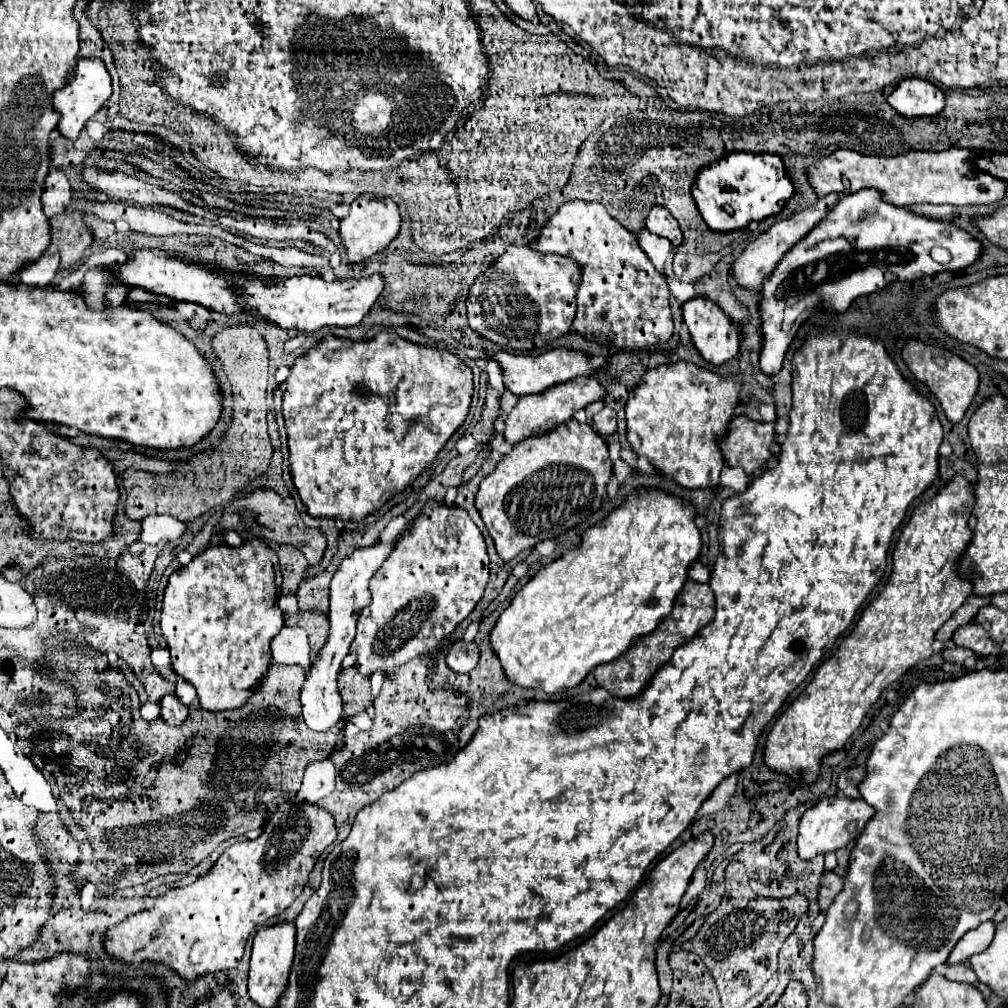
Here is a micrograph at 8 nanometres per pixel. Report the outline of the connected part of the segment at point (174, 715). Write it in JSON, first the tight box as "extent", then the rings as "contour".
{"extent":[161,694,187,726],"contour":[[[167,694],[161,700],[161,716],[167,724],[179,726],[187,718],[187,706],[175,694]]]}

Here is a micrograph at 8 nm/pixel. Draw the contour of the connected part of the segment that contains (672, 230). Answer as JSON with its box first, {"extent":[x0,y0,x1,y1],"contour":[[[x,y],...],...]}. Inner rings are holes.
{"extent":[645,206,683,246],"contour":[[[653,206],[647,220],[645,220],[645,228],[657,236],[667,238],[673,246],[679,246],[683,242],[683,234],[679,230],[677,220],[671,216],[671,212],[667,208],[661,206]]]}

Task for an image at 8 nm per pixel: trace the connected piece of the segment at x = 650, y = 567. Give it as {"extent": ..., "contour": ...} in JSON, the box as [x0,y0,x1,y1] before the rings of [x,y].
{"extent":[491,490,701,694],"contour":[[[651,490],[651,492],[639,492],[639,494],[631,494],[627,498],[625,504],[621,504],[619,508],[615,508],[605,520],[603,524],[599,526],[593,526],[589,528],[585,534],[583,534],[583,542],[581,546],[577,548],[571,548],[567,550],[559,560],[555,560],[553,564],[541,568],[513,598],[511,606],[499,616],[493,632],[491,632],[491,646],[495,650],[495,654],[499,656],[501,664],[503,664],[503,670],[507,672],[507,678],[513,682],[513,684],[519,684],[523,688],[539,688],[547,694],[557,694],[557,692],[563,692],[567,688],[573,688],[577,686],[597,664],[603,664],[603,662],[611,662],[615,658],[619,658],[619,654],[623,654],[637,638],[645,636],[645,634],[651,634],[657,624],[671,612],[673,608],[673,600],[675,596],[679,594],[679,590],[683,588],[683,584],[687,582],[687,570],[691,568],[691,564],[695,562],[695,558],[699,556],[699,550],[701,550],[701,534],[699,534],[699,528],[695,526],[693,522],[695,518],[695,508],[691,502],[687,500],[681,500],[681,498],[675,498],[675,496],[669,496],[665,492],[657,492],[657,490]]]}

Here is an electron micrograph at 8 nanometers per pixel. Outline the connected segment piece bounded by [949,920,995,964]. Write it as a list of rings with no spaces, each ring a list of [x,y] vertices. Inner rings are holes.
[[[987,920],[979,928],[973,928],[971,932],[967,932],[967,936],[963,936],[963,940],[959,940],[959,944],[955,944],[955,952],[951,952],[951,956],[949,956],[949,964],[965,962],[969,956],[983,952],[991,944],[993,934],[995,934],[993,920]]]

